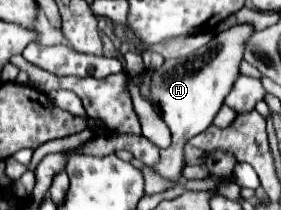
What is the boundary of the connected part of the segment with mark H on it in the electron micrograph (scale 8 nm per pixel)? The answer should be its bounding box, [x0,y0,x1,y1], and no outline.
[150,25,252,177]

